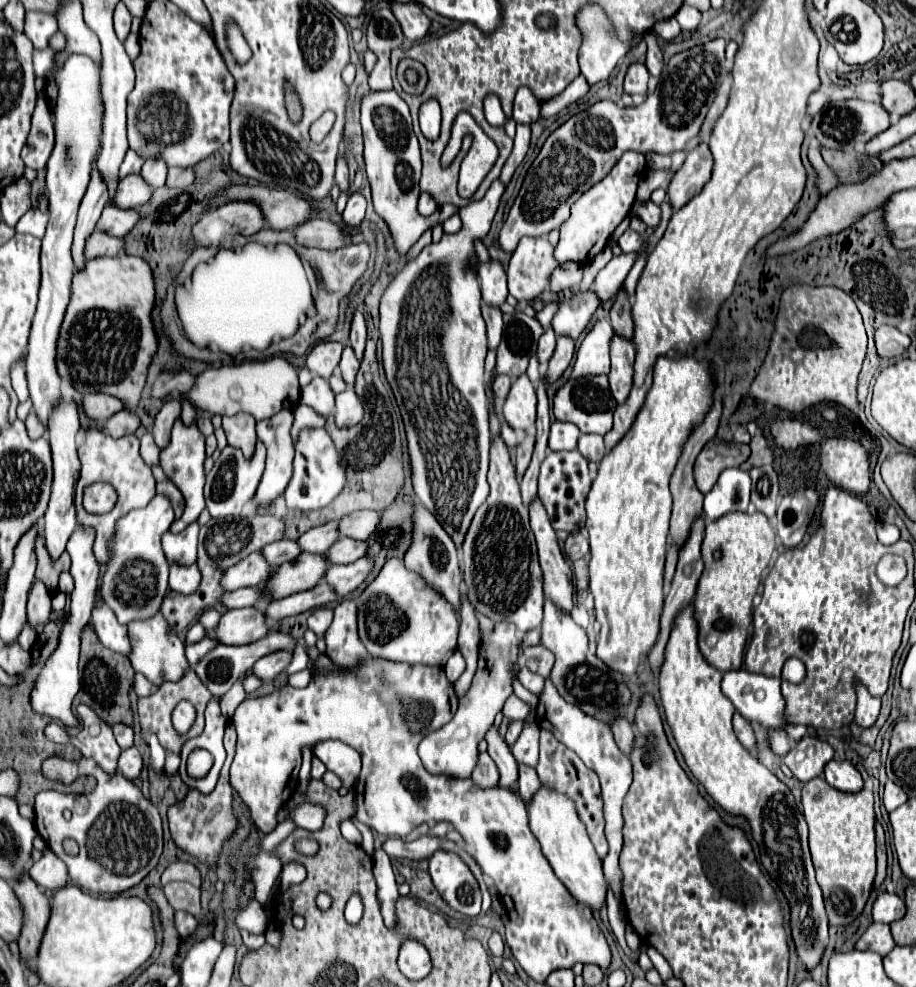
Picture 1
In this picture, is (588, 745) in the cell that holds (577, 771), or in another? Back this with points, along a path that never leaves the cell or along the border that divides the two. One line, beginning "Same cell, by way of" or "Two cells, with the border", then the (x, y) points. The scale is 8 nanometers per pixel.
Two cells, with the border (541, 729), (552, 733), (562, 745), (565, 745), (565, 748), (573, 751), (586, 767), (596, 772), (601, 786)

